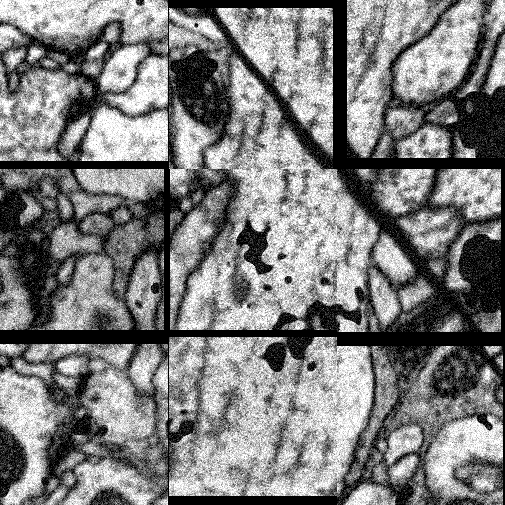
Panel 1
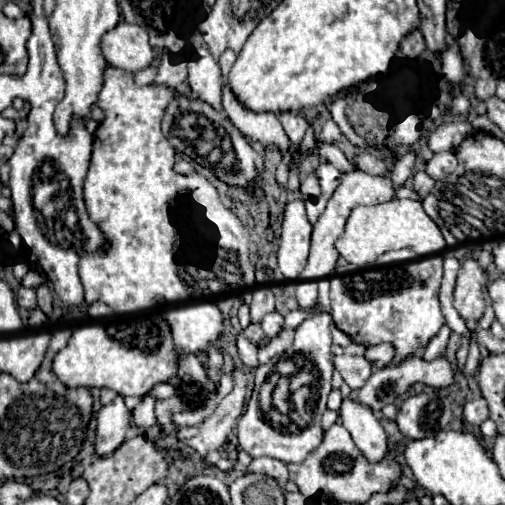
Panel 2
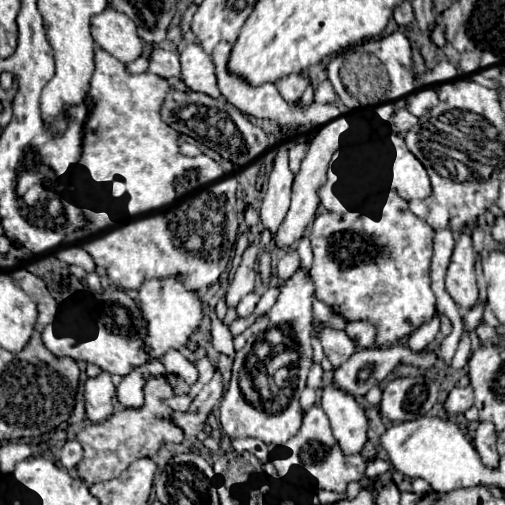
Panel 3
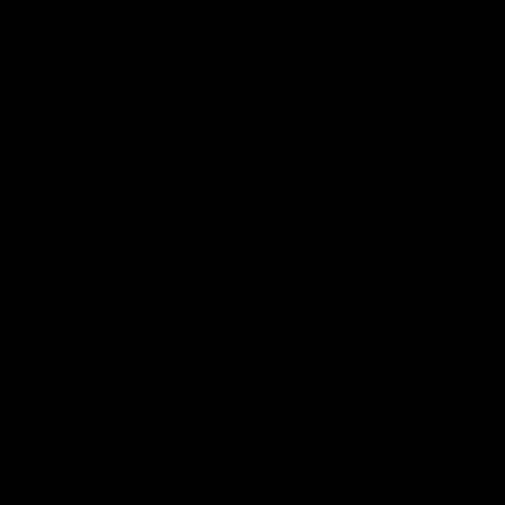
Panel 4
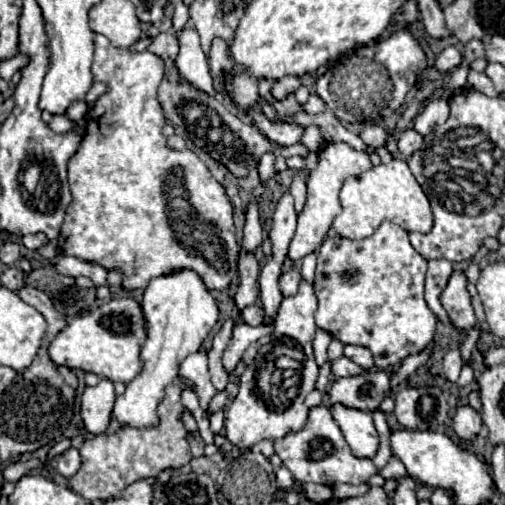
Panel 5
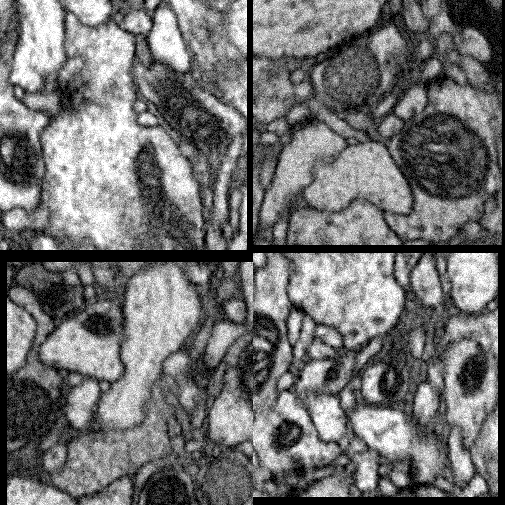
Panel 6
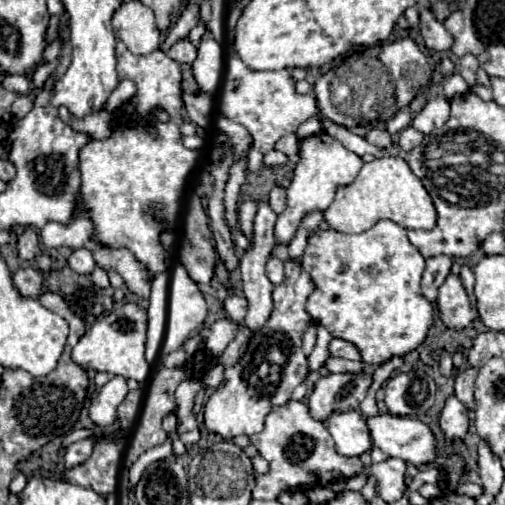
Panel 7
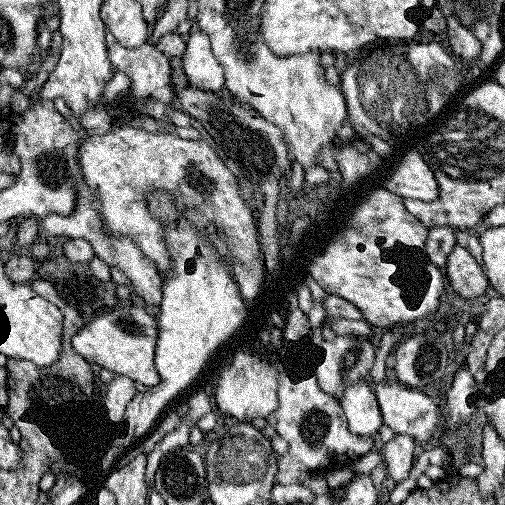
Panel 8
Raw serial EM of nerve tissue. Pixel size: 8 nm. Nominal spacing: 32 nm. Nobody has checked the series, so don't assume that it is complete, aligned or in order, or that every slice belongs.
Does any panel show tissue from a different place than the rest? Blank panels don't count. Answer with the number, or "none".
1

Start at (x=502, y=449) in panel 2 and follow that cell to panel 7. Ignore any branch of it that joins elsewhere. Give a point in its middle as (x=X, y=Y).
(x=490, y=471)

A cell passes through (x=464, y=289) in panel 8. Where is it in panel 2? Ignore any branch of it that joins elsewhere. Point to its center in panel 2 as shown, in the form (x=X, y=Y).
(x=469, y=302)

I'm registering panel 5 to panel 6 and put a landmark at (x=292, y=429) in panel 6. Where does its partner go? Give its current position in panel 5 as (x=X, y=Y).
(x=323, y=444)

